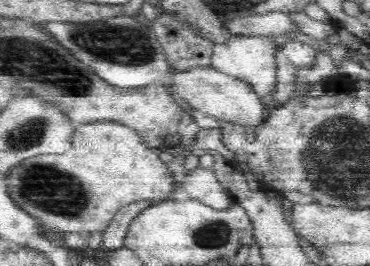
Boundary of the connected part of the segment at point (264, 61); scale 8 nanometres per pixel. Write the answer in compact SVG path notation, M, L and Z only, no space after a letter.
M237 36L231 38L227 43L213 46L211 64L233 77L246 81L260 98L272 95L276 92L279 81L278 72L281 68L273 57L273 47L277 43L276 39L272 37Z

